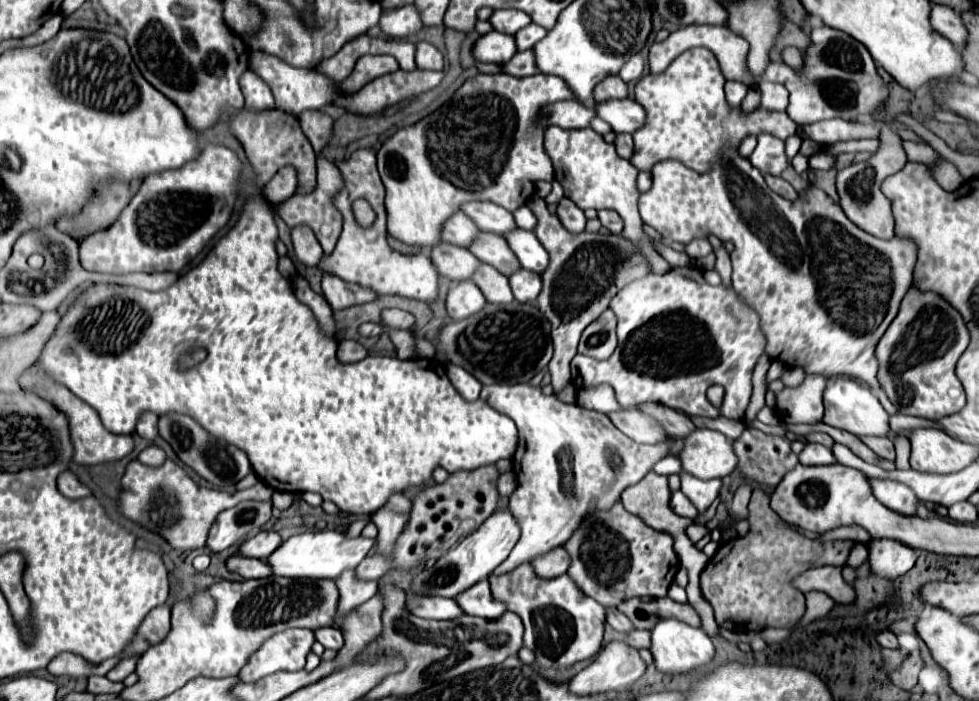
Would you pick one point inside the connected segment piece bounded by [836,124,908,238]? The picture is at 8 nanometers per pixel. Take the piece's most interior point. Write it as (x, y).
(858, 185)

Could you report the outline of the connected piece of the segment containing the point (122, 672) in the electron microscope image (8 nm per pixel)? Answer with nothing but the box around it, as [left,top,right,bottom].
[106,656,138,682]

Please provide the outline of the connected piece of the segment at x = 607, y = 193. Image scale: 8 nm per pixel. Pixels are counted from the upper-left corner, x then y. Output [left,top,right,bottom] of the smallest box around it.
[544,126,670,274]

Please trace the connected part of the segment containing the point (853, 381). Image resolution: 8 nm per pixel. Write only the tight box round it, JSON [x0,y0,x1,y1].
[824,376,888,436]

